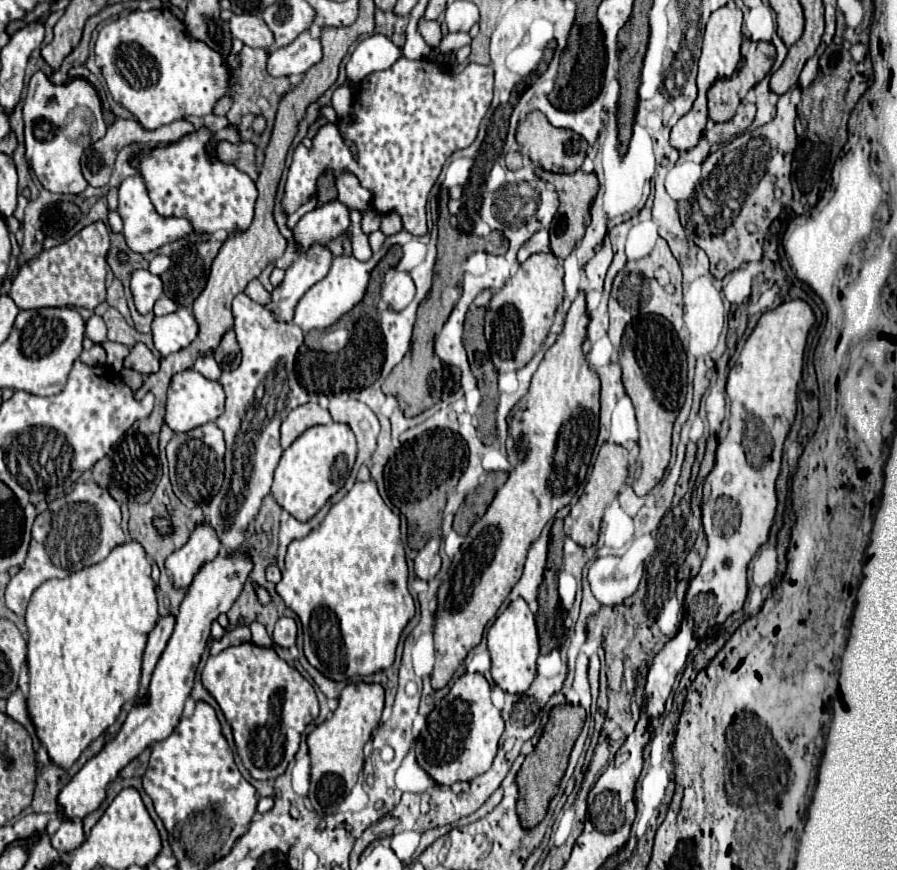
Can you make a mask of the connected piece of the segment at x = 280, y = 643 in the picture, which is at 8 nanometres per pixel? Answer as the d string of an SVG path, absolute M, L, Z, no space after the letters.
M281 617L275 623L275 631L273 631L273 645L277 647L285 647L289 649L291 645L295 645L297 639L297 625L291 617Z

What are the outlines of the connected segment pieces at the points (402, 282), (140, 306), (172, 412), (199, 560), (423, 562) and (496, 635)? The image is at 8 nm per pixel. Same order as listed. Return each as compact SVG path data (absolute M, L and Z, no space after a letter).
M393 273L391 279L381 289L381 301L389 305L391 311L401 313L413 299L415 285L407 273Z
M139 269L139 271L133 271L131 291L133 291L133 301L137 311L147 313L153 309L155 301L163 295L163 283L159 275L149 273L147 269Z
M185 369L177 375L173 375L173 379L171 379L171 385L169 385L169 391L167 391L165 423L169 425L171 431L185 433L185 431L191 431L199 425L215 421L223 413L223 407L225 407L223 387L217 381L205 379L195 369Z
M207 521L197 523L187 543L181 549L173 551L165 561L165 567L173 577L173 585L189 587L199 567L205 561L211 561L219 553L219 549L221 549L221 543L215 529Z
M433 537L433 539L427 541L427 545L415 557L415 575L419 579L431 581L439 573L439 569L441 569L439 545L441 545L441 539L439 537Z
M515 599L495 619L495 623L487 631L487 647L491 653L491 663L493 663L491 677L495 685L501 687L505 693L525 693L537 675L535 659L539 655L539 639L537 639L535 617L523 599Z

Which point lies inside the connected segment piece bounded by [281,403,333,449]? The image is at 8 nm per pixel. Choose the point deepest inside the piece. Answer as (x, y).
(299, 420)

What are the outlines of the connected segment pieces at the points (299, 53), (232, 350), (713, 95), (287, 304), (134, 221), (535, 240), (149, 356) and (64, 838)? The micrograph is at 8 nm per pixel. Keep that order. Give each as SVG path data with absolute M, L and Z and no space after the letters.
M301 33L293 43L271 49L267 59L267 73L273 77L305 75L311 65L321 59L321 43L307 33Z
M227 331L221 339L221 345L215 349L215 361L221 367L221 371L231 371L239 367L241 361L241 353L239 353L239 345L235 341L235 333Z
M755 43L741 63L741 69L729 77L719 79L709 89L709 119L715 123L729 121L747 92L771 71L775 63L775 47L771 43Z
M315 243L305 253L301 253L293 265L285 271L285 279L281 287L273 289L271 303L267 309L271 309L281 321L293 319L293 309L299 301L299 297L317 281L321 281L333 261L333 253L327 245Z
M133 175L133 177L127 177L123 179L123 183L119 185L119 207L117 207L121 219L123 219L123 237L129 245L129 249L137 251L137 253L149 253L149 251L155 251L159 247L163 247L165 243L173 243L185 235L191 233L191 225L187 225L187 221L183 219L163 219L155 213L149 197L147 197L147 191L145 191L145 185L143 185L143 179L139 175Z
M537 231L529 241L525 241L525 245L517 253L517 261L523 263L533 253L549 253L549 235L547 235L547 231Z
M137 343L131 349L131 353L127 355L125 367L135 369L141 375L149 375L149 373L157 373L159 371L159 359L143 343Z
M61 821L59 829L51 835L51 845L59 853L69 853L83 845L85 833L83 833L83 823L81 821Z

